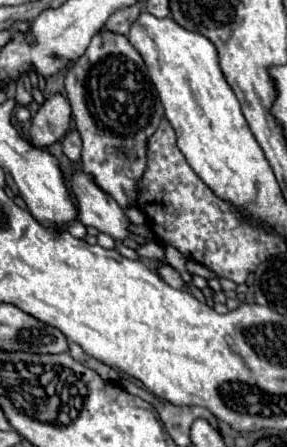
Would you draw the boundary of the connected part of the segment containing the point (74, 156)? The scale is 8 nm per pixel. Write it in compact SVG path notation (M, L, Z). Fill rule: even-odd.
M77 130L67 132L67 136L63 138L61 146L63 146L63 152L65 152L65 156L67 156L69 160L79 162L79 158L81 158L81 136L79 136Z

